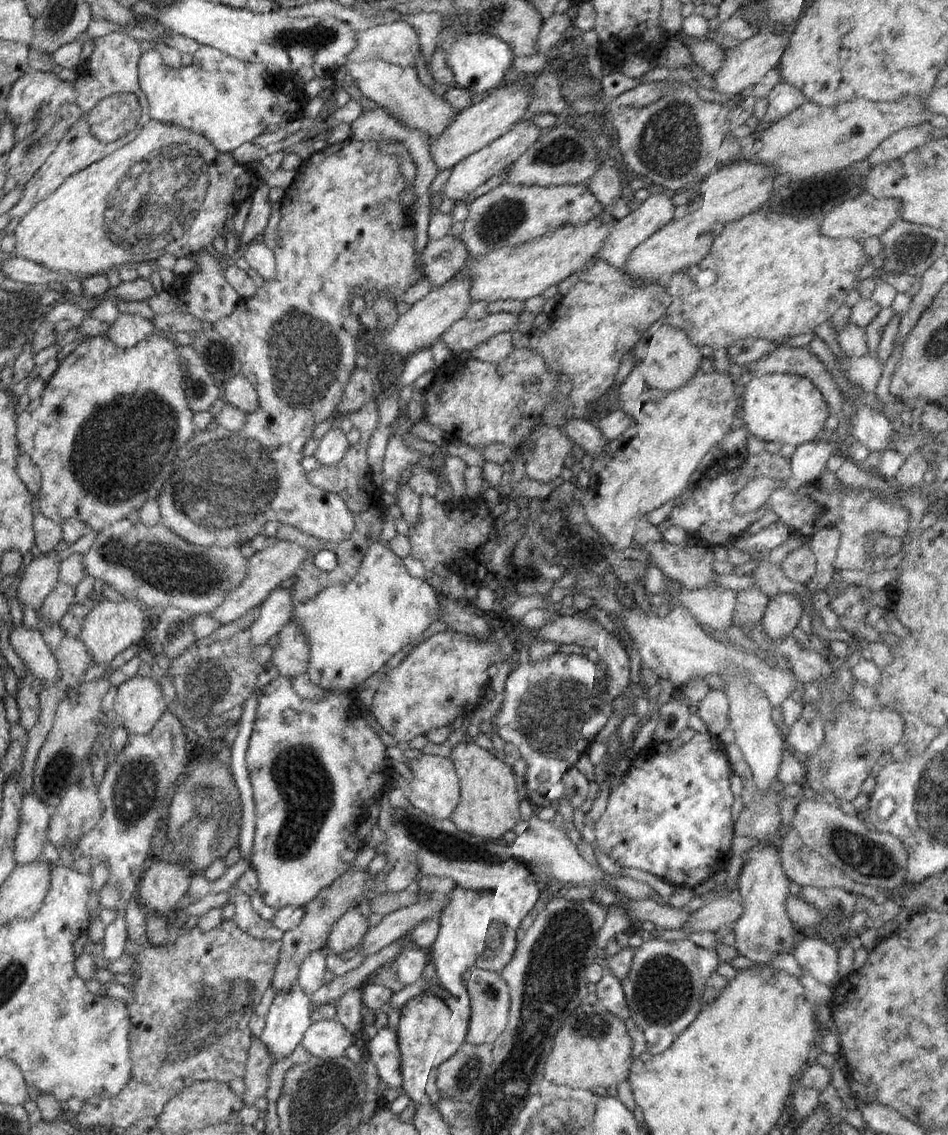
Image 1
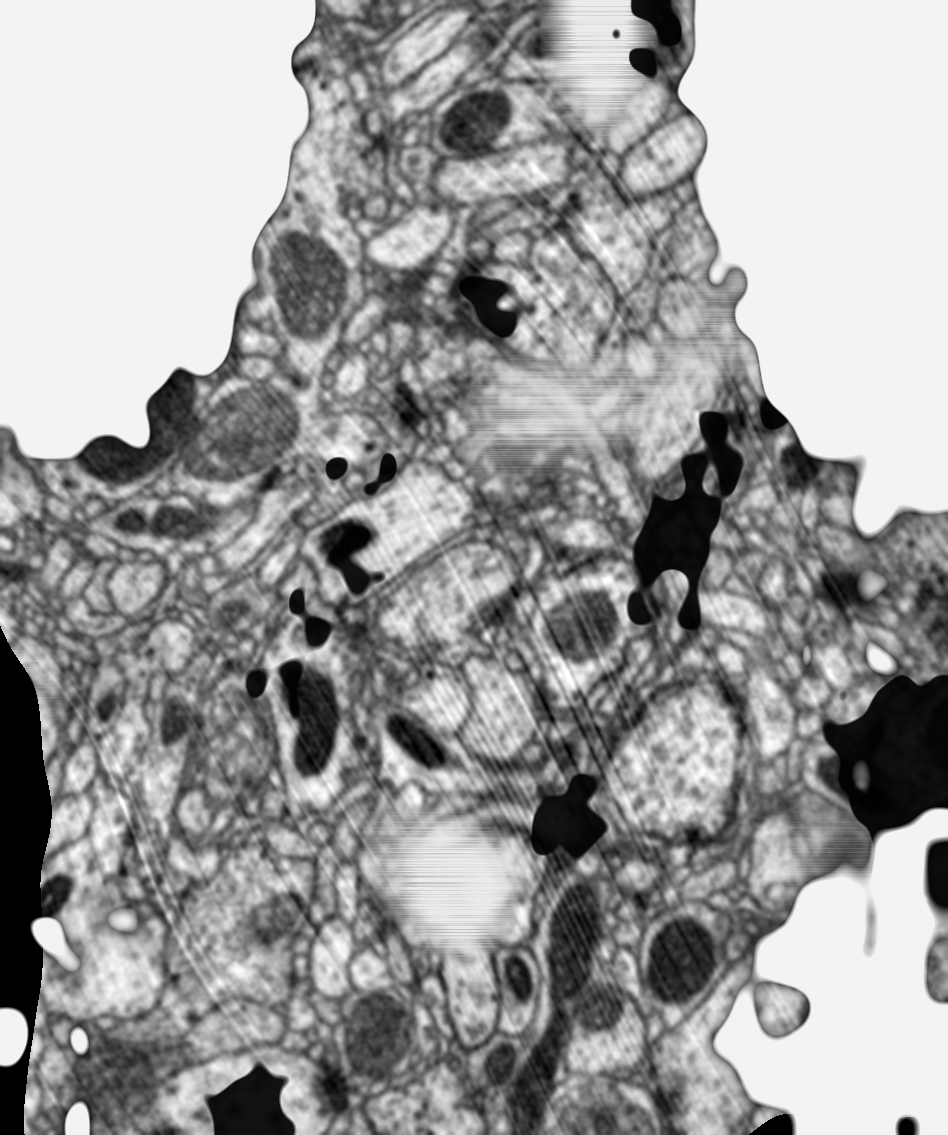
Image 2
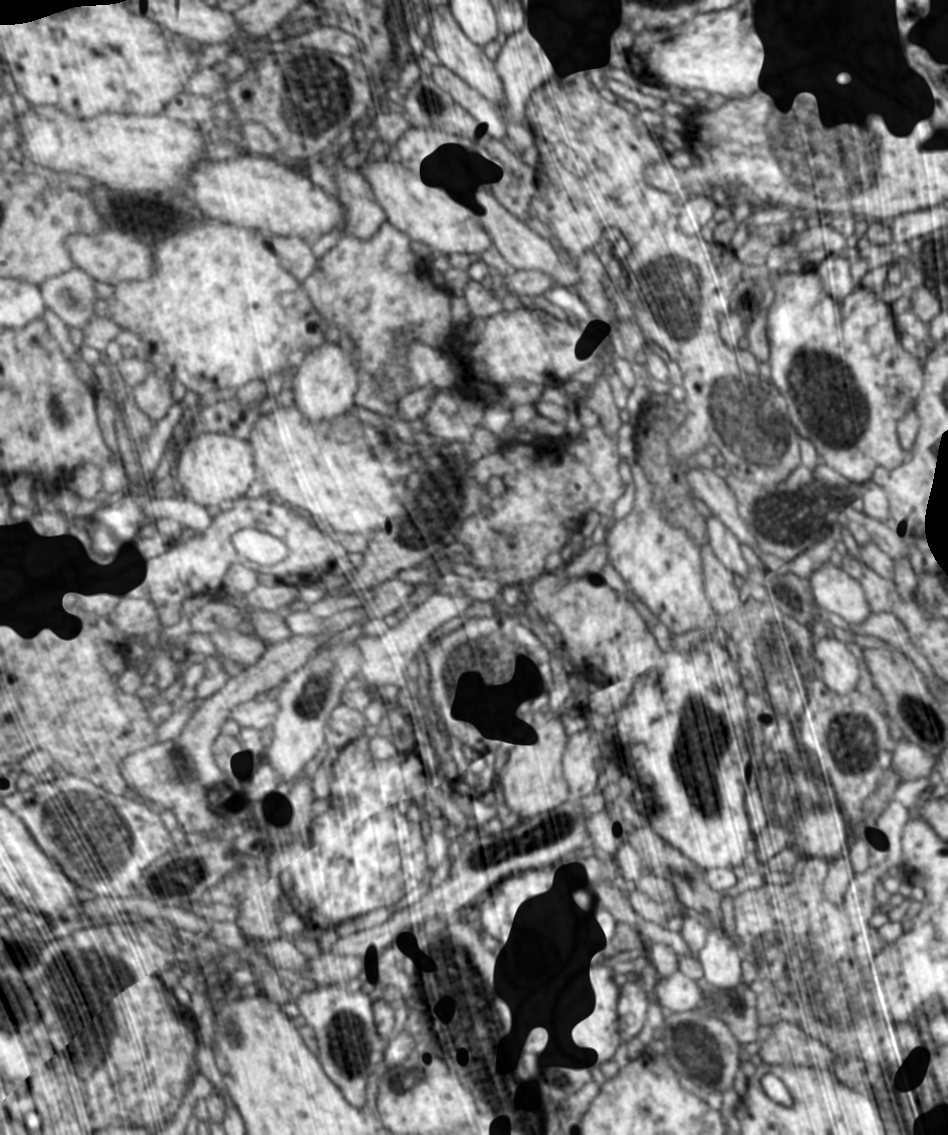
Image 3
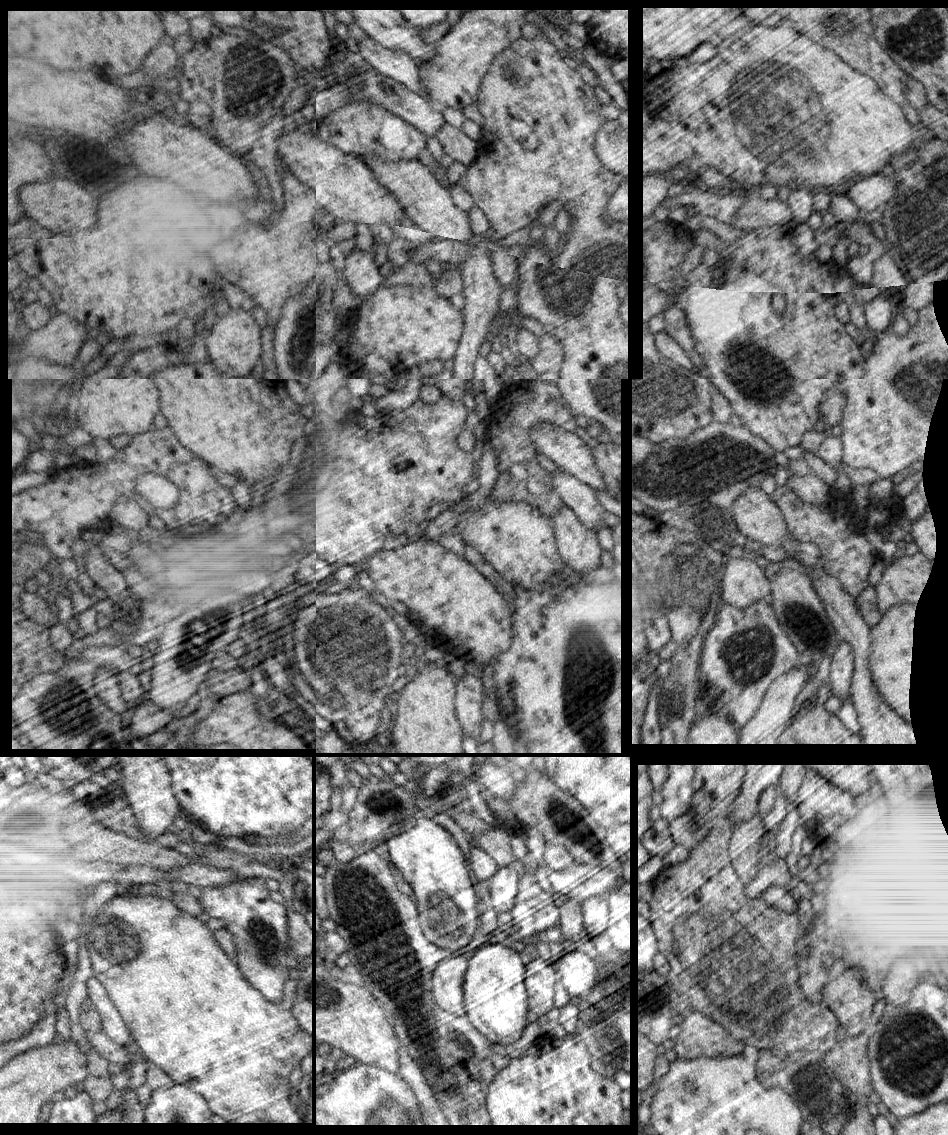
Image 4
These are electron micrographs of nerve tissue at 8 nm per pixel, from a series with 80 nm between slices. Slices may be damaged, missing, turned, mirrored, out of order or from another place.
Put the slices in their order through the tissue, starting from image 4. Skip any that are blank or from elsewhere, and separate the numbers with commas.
4, 3, 1, 2

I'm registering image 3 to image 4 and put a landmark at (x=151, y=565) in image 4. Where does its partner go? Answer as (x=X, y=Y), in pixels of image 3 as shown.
(x=264, y=616)

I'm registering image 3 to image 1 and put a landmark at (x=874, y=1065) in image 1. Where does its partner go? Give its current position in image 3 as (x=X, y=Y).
(x=174, y=1085)

